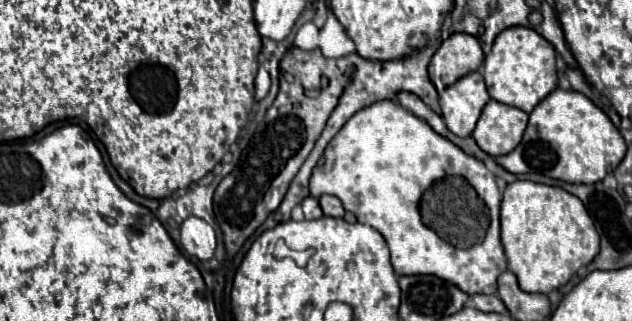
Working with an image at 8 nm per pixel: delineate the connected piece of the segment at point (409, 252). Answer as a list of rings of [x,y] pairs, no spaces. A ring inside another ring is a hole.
[[[393,99],[375,101],[359,109],[329,141],[323,157],[325,163],[311,175],[311,197],[317,199],[323,193],[335,195],[341,199],[345,211],[353,213],[359,223],[377,229],[387,241],[395,273],[437,275],[457,285],[467,295],[497,293],[497,277],[507,269],[499,237],[501,193],[493,173],[483,165],[483,161],[467,155],[447,137],[435,133],[427,121],[403,109]]]

